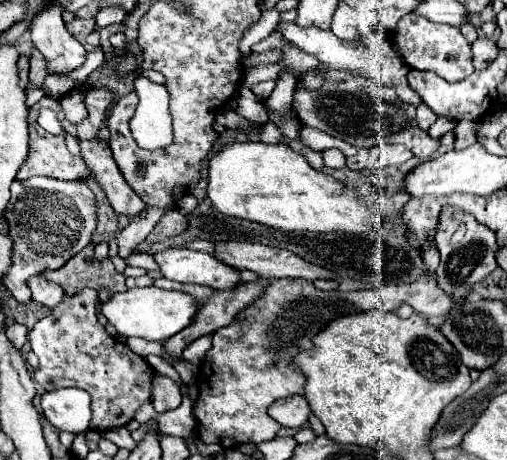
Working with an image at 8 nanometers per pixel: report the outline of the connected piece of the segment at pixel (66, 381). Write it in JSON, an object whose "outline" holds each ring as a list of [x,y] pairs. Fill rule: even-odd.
{"outline":[[[81,289],[75,295],[65,295],[51,315],[37,321],[29,331],[33,353],[39,357],[35,381],[45,391],[77,387],[91,395],[91,429],[115,429],[129,423],[137,407],[151,399],[153,369],[143,357],[133,353],[127,345],[107,335],[97,321],[99,293],[95,289]]]}

